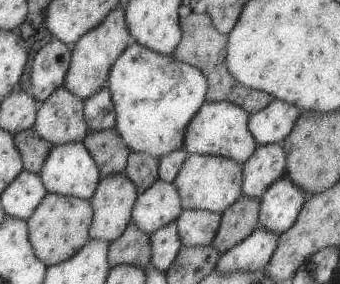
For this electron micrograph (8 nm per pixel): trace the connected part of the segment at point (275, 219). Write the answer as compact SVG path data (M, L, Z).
M287 175L277 177L261 195L258 212L259 226L285 232L297 218L307 196Z

